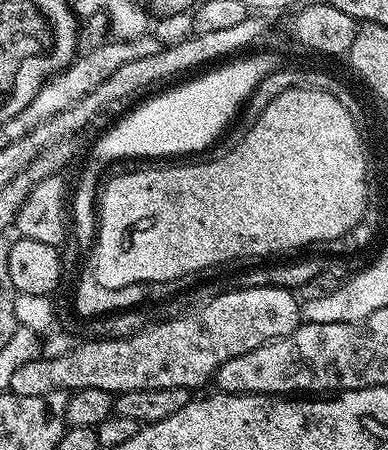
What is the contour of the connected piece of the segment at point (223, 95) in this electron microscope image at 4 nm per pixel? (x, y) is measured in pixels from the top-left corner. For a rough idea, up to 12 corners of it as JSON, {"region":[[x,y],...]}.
{"region":[[244,53],[146,100],[89,153],[70,235],[96,249],[100,163],[210,146],[282,62]]}

